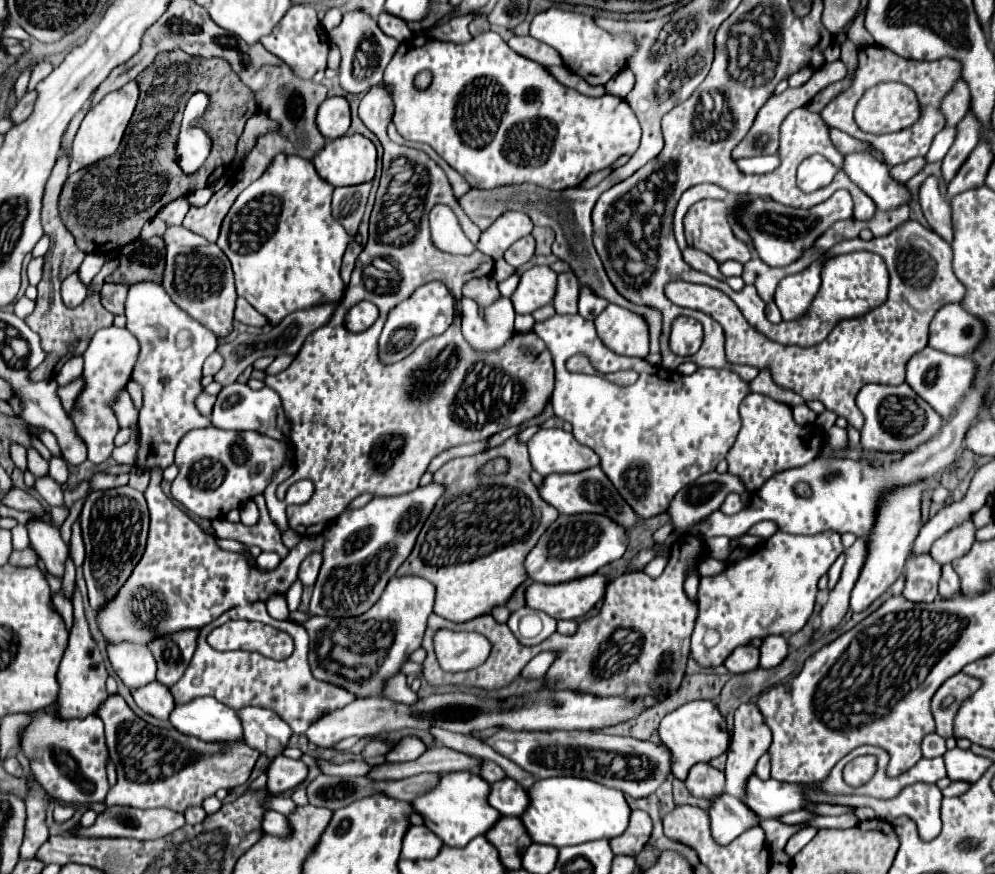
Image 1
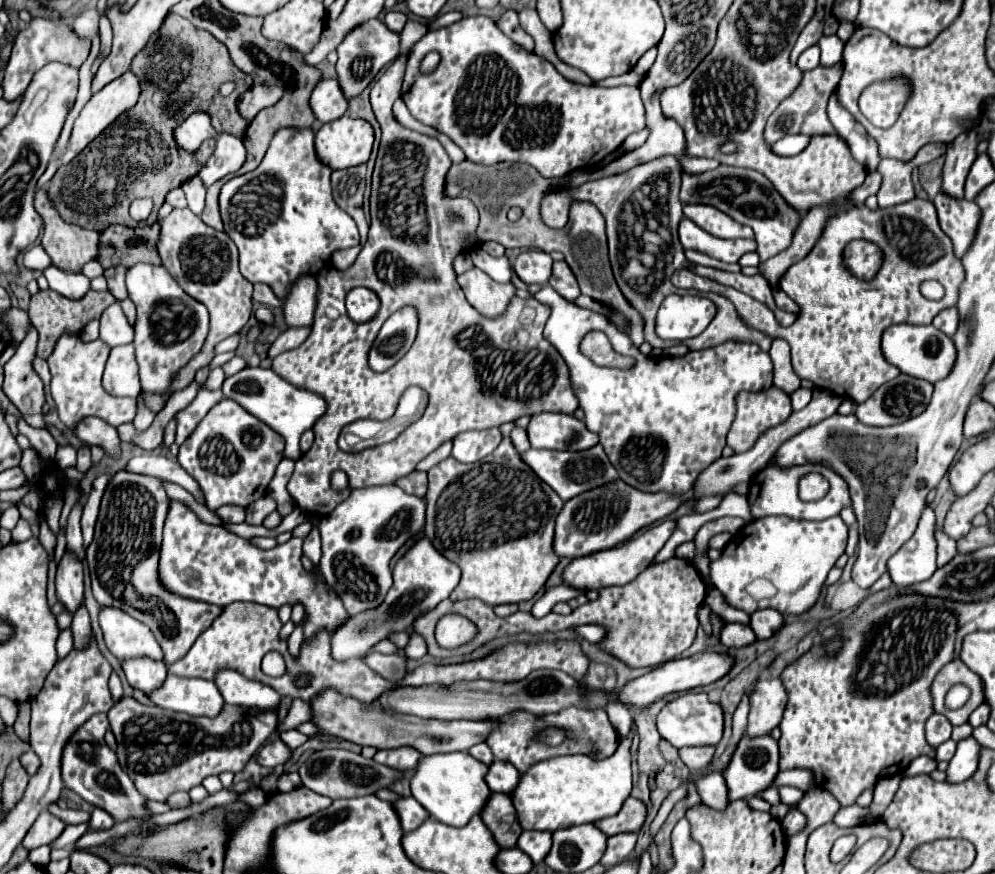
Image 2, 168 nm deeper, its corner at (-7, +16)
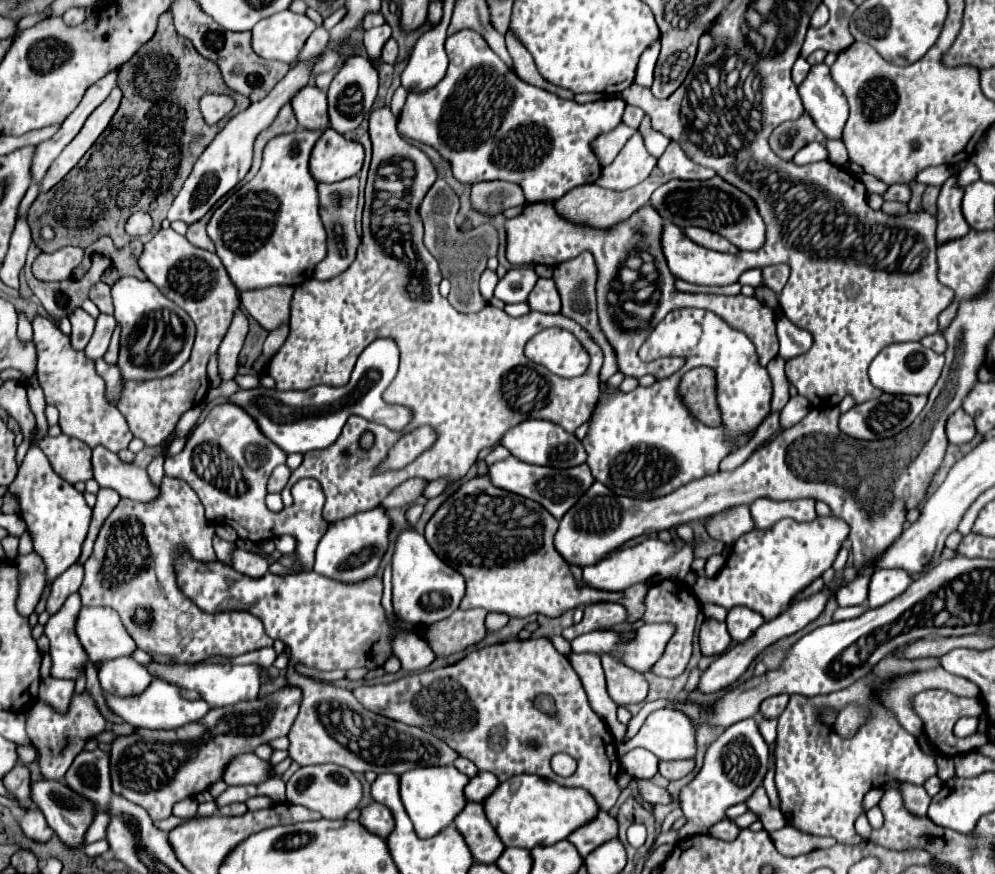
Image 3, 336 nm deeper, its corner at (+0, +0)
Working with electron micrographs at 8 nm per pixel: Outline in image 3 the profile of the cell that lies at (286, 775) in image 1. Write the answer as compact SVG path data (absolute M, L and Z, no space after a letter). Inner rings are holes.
M238 754L222 772L222 780L228 786L242 786L242 784L260 784L268 780L270 764L260 760L256 754Z

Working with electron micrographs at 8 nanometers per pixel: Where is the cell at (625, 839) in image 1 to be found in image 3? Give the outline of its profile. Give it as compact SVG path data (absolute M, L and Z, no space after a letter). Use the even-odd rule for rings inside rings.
M600 812L586 826L574 830L566 840L570 840L580 852L580 856L586 858L594 848L616 836L618 836L618 822L608 812Z

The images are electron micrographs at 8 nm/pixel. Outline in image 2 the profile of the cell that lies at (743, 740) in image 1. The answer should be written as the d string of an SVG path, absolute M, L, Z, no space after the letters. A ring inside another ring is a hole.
M779 678L757 680L749 696L749 724L745 734L749 738L759 738L769 734L775 726L779 726L785 704L787 704L787 694Z

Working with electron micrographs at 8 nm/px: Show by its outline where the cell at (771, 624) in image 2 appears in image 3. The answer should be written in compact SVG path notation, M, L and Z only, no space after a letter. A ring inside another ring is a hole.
M732 608L728 610L726 624L728 624L728 632L732 640L744 642L764 624L764 618L758 616L758 612L752 612L750 608Z

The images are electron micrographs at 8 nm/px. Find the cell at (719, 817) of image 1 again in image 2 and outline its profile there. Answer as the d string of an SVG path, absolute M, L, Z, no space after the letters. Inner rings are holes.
M721 772L709 774L707 778L703 778L695 784L697 784L697 790L701 794L701 800L707 806L721 810L721 812L727 808L727 788L725 788L725 778Z

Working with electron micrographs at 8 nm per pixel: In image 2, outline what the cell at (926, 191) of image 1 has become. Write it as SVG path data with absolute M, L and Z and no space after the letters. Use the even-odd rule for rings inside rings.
M939 192L933 200L941 230L953 240L955 254L961 258L969 244L973 242L977 224L979 224L979 208L975 202L965 198L951 198L945 192Z

